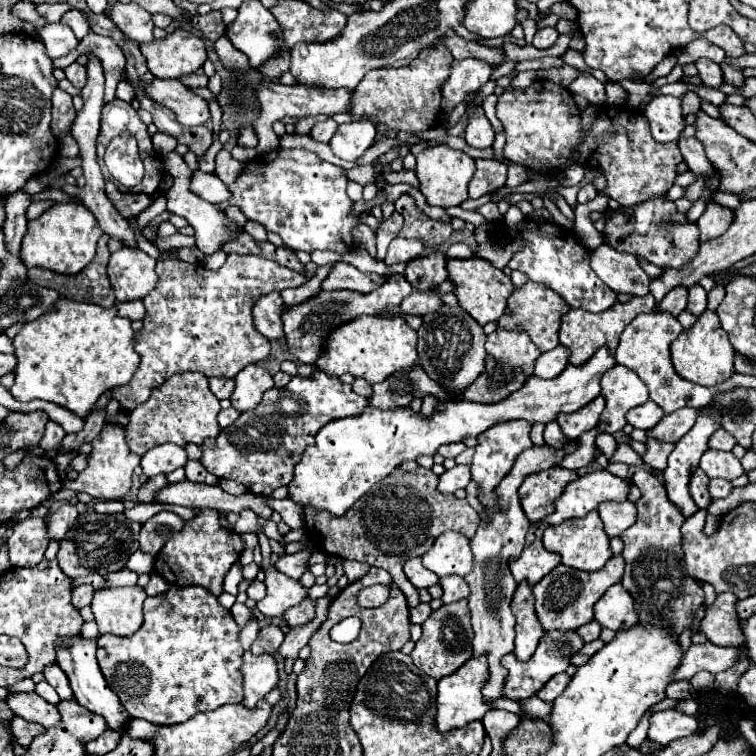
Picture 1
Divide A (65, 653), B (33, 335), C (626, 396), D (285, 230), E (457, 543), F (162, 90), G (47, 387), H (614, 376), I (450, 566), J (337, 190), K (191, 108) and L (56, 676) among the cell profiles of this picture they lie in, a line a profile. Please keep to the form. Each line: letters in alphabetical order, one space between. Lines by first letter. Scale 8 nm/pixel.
A
B G
C H
D J
E I
F K
L

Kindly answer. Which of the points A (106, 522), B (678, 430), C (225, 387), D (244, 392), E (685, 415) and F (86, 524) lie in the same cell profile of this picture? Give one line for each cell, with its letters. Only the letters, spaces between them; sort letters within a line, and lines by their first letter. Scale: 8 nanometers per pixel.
A F
B E
C
D

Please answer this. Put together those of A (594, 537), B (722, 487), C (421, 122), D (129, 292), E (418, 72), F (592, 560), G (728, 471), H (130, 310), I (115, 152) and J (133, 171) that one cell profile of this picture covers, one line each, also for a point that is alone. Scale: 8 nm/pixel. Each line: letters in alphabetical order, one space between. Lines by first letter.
A F
B
C E
D
G
H
I J

